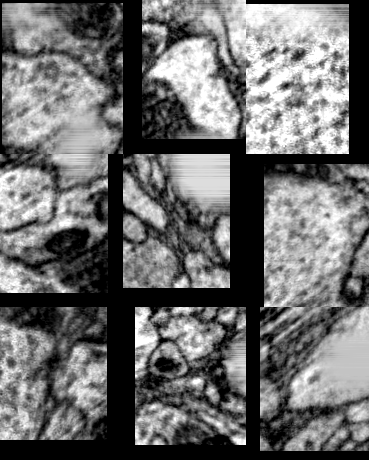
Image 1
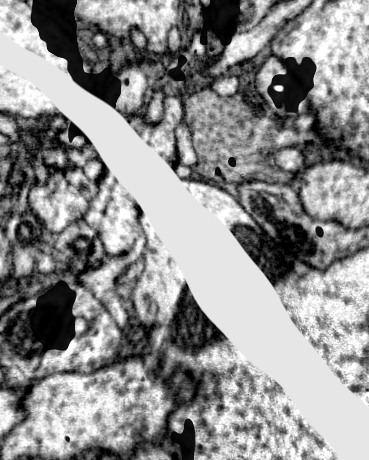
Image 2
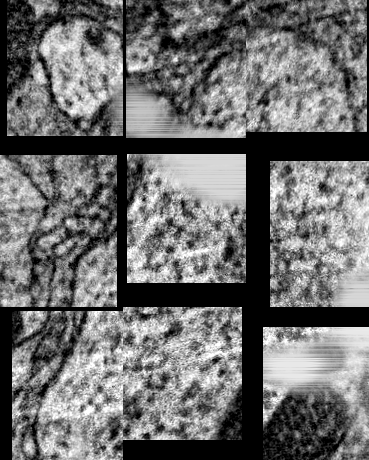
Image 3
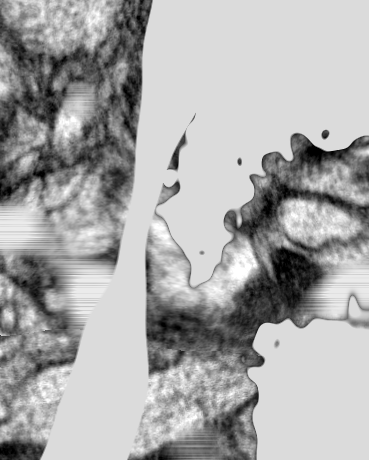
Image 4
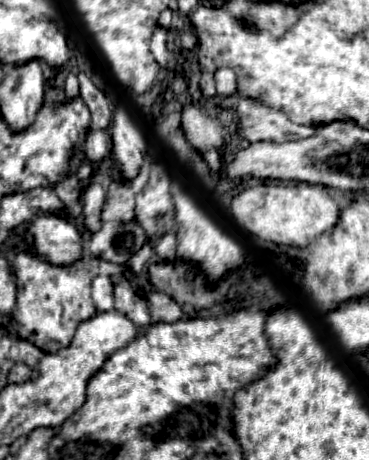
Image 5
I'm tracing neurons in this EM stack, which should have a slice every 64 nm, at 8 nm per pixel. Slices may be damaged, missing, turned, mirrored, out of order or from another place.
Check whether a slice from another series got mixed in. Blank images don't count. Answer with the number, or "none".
3

